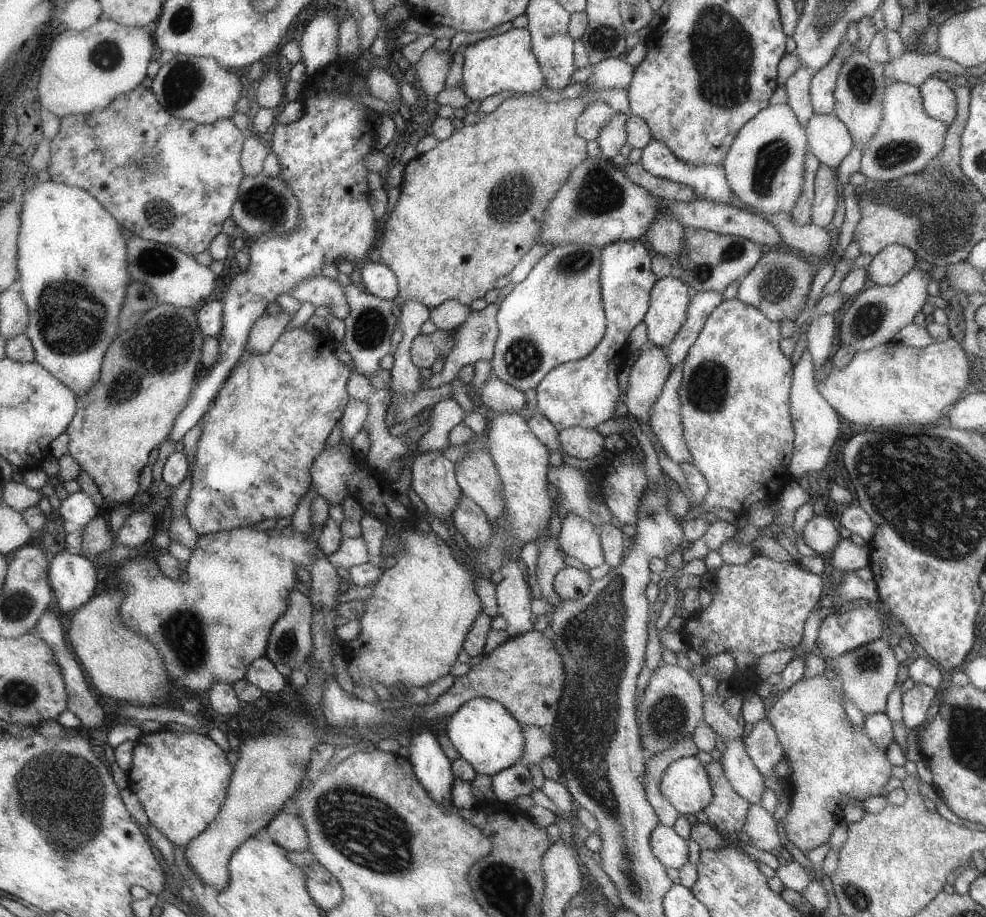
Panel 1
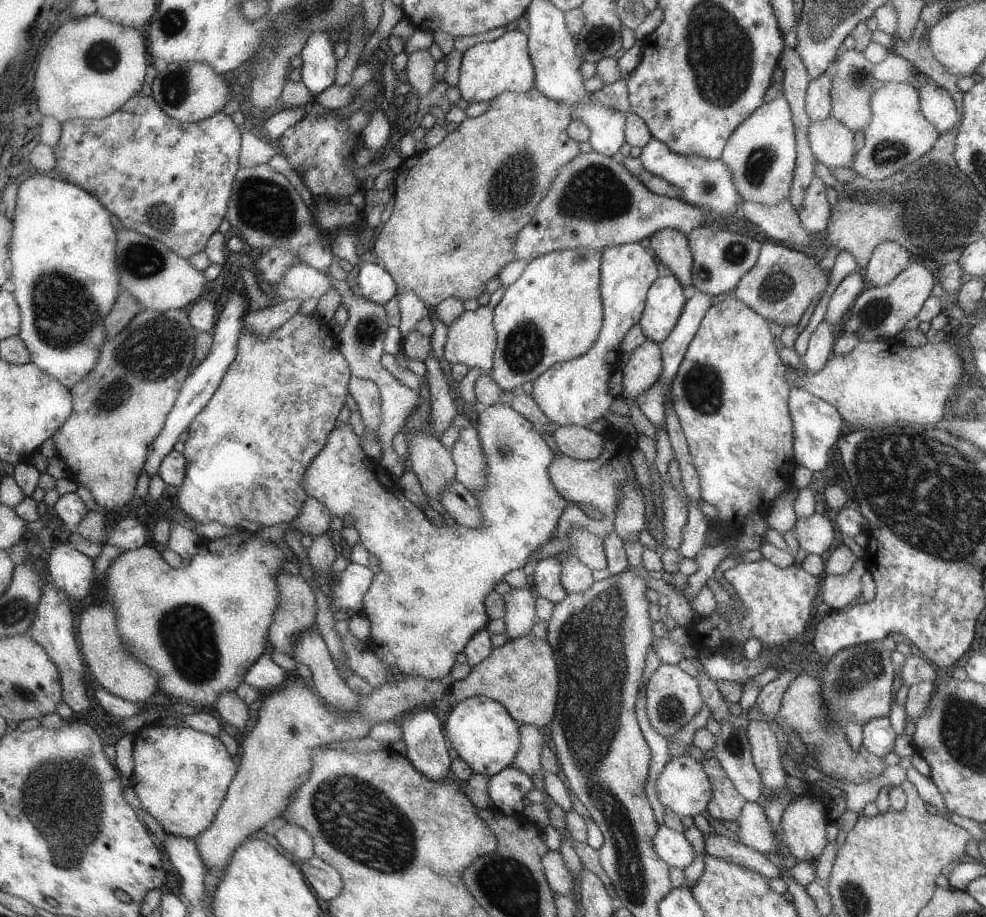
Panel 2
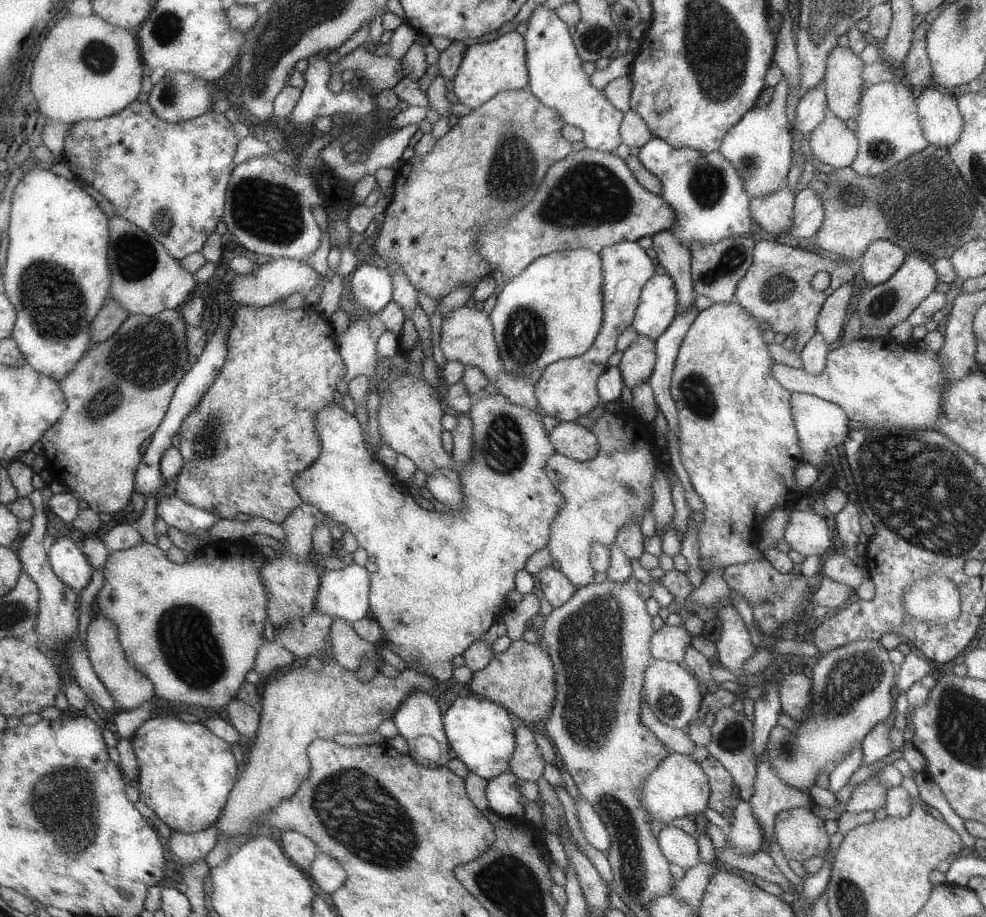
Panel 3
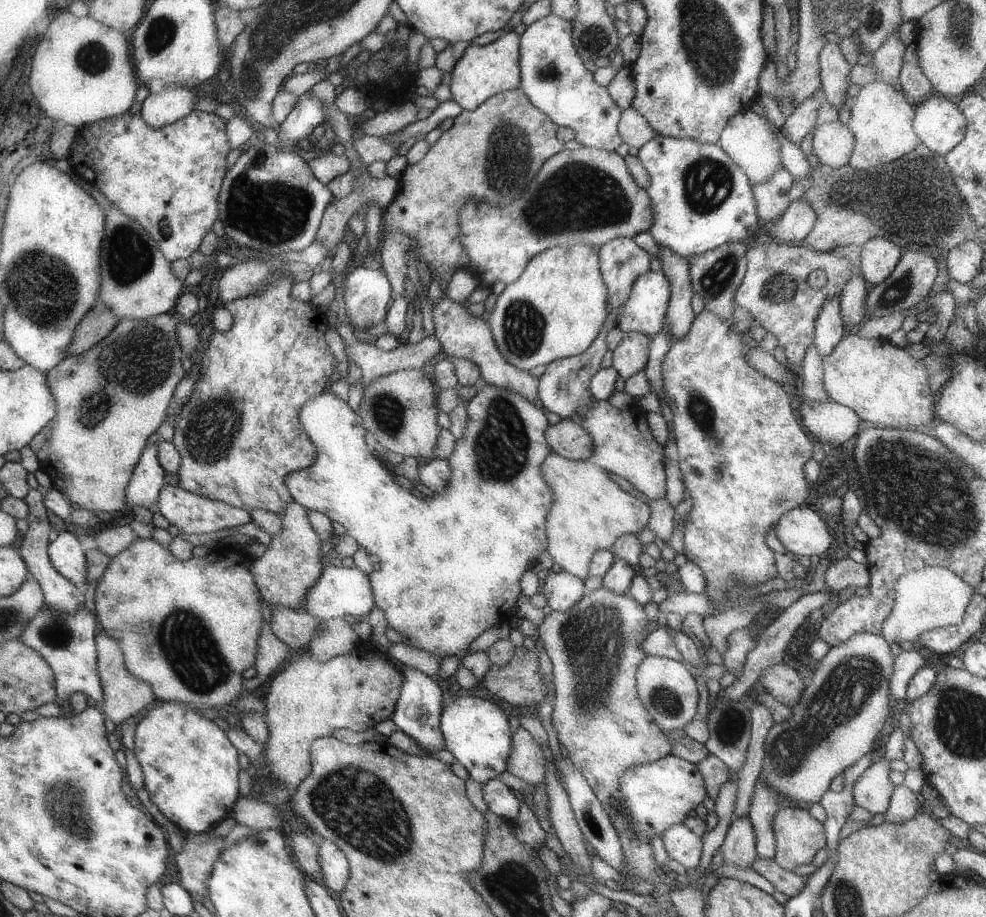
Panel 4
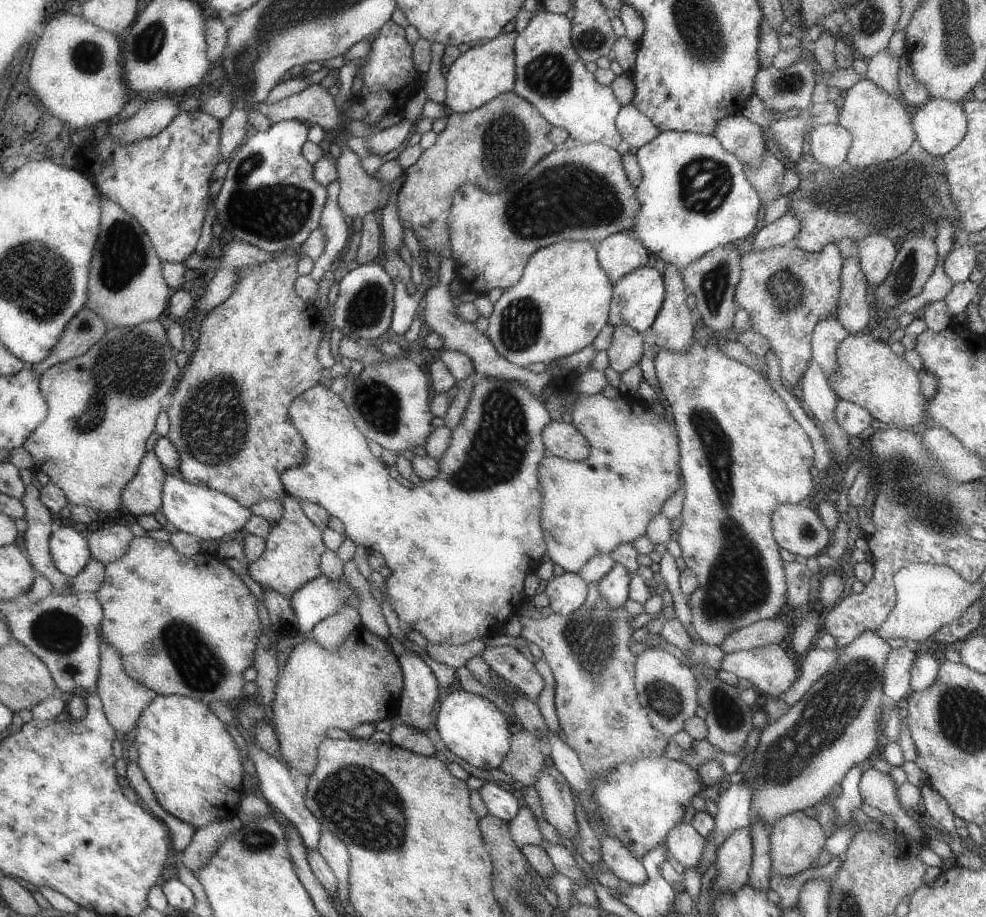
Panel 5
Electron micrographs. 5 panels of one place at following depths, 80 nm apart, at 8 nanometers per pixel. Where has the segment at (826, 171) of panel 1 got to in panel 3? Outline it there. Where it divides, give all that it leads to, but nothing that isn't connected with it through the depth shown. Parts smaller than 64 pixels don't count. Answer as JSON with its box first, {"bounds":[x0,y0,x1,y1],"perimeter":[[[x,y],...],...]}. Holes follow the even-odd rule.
{"bounds":[788,185,823,238],"perimeter":[[[807,185],[794,196],[791,230],[788,234],[791,234],[793,238],[814,236],[822,225],[823,219],[822,199]]]}

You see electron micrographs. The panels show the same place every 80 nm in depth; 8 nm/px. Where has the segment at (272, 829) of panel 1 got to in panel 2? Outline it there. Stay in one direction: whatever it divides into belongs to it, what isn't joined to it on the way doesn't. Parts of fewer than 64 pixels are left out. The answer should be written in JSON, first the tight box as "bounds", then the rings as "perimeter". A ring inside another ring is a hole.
{"bounds":[274,822,316,862],"perimeter":[[[284,822],[284,825],[274,836],[279,844],[291,855],[301,859],[302,862],[308,861],[316,856],[314,838],[302,829],[299,825]]]}

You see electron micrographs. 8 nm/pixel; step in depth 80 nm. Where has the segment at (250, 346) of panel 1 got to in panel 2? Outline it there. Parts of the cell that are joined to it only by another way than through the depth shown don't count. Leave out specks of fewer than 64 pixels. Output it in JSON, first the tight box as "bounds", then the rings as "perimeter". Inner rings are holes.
{"bounds":[244,298,301,340],"perimeter":[[[293,298],[278,302],[268,308],[249,311],[245,316],[244,329],[261,340],[266,340],[272,332],[276,331],[287,320],[293,317],[298,311],[301,300]]]}

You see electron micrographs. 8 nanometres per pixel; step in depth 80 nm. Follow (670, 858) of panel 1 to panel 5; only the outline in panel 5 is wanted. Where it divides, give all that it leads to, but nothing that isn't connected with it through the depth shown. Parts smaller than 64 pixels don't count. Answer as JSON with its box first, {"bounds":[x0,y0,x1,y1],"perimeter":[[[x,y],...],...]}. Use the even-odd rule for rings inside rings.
{"bounds":[663,823,705,867],"perimeter":[[[688,823],[674,826],[663,840],[670,856],[684,867],[694,867],[700,861],[705,839]]]}

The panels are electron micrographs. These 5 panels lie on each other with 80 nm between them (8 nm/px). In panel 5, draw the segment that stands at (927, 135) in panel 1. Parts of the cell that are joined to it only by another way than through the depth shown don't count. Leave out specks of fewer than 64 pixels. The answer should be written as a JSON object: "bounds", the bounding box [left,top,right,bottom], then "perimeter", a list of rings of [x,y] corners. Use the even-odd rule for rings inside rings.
{"bounds":[838,79,917,167],"perimeter":[[[869,79],[857,81],[843,94],[843,106],[839,108],[838,123],[851,134],[852,141],[846,154],[851,166],[870,167],[884,163],[906,152],[917,140],[913,136],[911,114],[895,97],[880,89]]]}

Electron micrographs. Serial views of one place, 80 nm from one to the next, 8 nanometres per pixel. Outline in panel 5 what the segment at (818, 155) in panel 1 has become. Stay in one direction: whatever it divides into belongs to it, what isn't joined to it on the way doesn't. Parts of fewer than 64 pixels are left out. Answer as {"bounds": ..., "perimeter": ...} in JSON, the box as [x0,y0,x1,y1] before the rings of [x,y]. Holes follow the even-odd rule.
{"bounds":[805,123,852,166],"perimeter":[[[839,123],[816,126],[805,138],[805,151],[819,164],[839,166],[846,160],[852,136]]]}

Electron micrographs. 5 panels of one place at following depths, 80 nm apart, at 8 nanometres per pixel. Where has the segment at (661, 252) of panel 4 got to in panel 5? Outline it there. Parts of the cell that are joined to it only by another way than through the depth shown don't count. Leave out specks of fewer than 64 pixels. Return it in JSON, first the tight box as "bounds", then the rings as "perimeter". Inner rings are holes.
{"bounds":[651,263,695,351],"perimeter":[[[665,263],[664,301],[651,330],[655,334],[655,345],[661,349],[686,351],[692,341],[695,319],[694,312],[685,305],[689,294],[682,279],[681,270],[671,263]]]}

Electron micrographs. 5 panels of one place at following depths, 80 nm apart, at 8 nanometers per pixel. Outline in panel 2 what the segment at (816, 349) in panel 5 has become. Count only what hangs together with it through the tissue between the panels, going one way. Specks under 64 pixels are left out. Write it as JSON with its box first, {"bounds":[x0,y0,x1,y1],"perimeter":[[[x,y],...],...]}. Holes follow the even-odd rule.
{"bounds":[824,270,863,330],"perimeter":[[[859,270],[849,273],[836,286],[824,315],[824,319],[831,324],[834,330],[837,329],[836,326],[843,315],[846,315],[853,299],[861,292],[861,288],[863,288],[863,278]]]}

